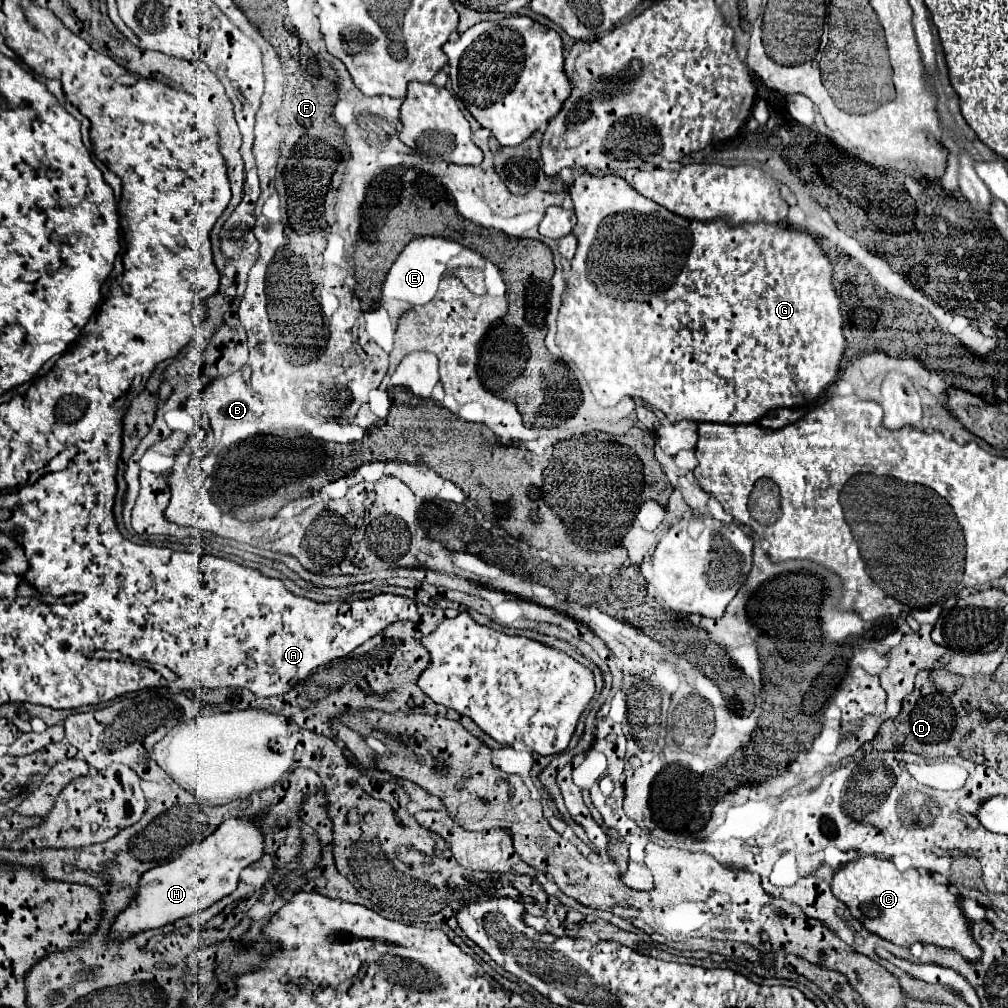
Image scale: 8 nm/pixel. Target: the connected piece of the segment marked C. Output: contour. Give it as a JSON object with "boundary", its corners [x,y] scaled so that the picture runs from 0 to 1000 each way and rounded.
{"boundary":[[[853,849],[827,865],[825,887],[835,893],[845,909],[855,913],[863,925],[887,937],[903,938],[915,933],[933,940],[946,940],[960,952],[972,950],[972,940],[962,929],[960,913],[950,899],[948,885],[938,877],[929,877],[923,867],[915,867],[909,861],[893,865],[881,851]]]}

